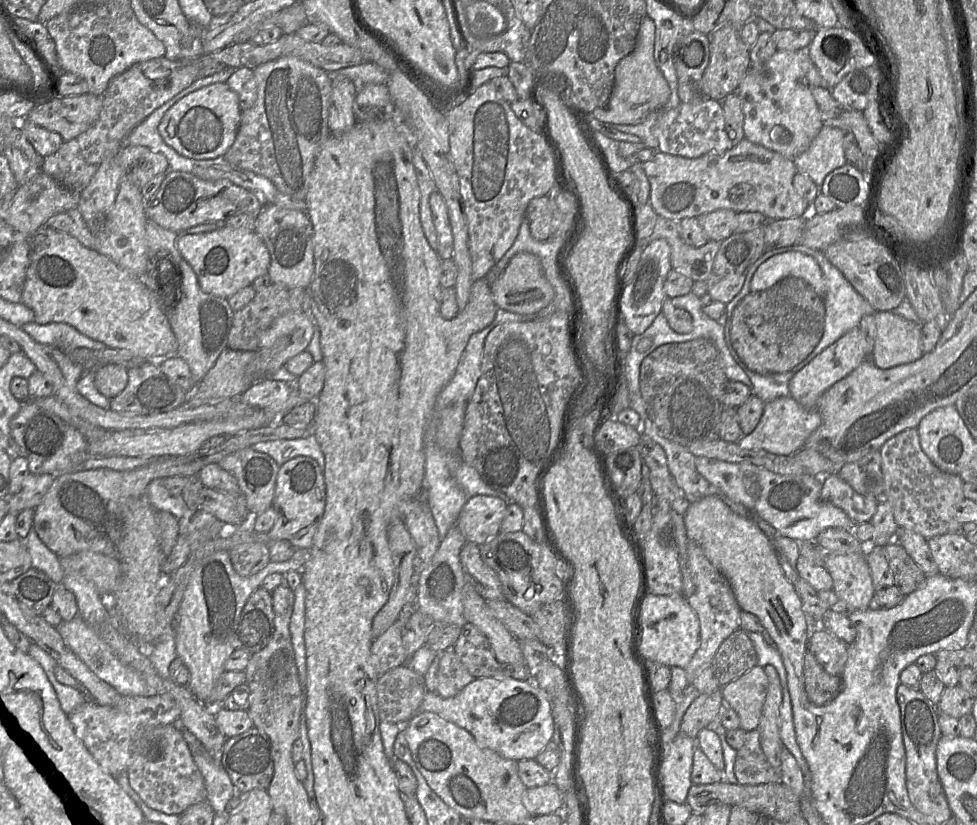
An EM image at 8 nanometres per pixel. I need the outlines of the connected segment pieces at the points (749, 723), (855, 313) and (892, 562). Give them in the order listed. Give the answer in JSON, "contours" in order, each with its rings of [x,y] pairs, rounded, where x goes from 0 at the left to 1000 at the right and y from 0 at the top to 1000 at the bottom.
{"contours":[[[[772,807],[758,821],[750,824],[738,834],[738,840],[743,856],[750,859],[757,870],[757,881],[763,886],[775,884],[780,867],[780,858],[786,836],[786,822],[782,808]]],[[[814,296],[811,298],[805,298],[800,301],[785,302],[781,307],[781,309],[768,324],[757,354],[750,361],[750,364],[748,364],[746,367],[743,368],[743,390],[740,398],[741,398],[741,411],[745,423],[751,423],[747,412],[747,395],[748,395],[749,379],[754,368],[768,354],[768,344],[772,335],[772,331],[779,320],[781,320],[789,312],[808,304],[821,305],[823,308],[832,312],[841,328],[845,344],[845,359],[843,362],[844,385],[843,385],[842,406],[836,419],[829,428],[829,430],[825,435],[823,435],[820,440],[818,440],[817,442],[815,442],[810,447],[812,450],[812,453],[814,453],[821,446],[823,446],[826,441],[828,441],[845,421],[853,417],[855,413],[857,413],[861,407],[866,405],[871,399],[879,395],[880,389],[884,382],[895,381],[897,376],[881,356],[879,356],[874,350],[871,343],[864,336],[864,333],[854,321],[850,319],[850,316],[844,312],[842,304],[831,302],[821,296]]],[[[916,655],[905,662],[906,673],[919,714],[926,721],[938,716],[949,699],[941,685]]]]}

